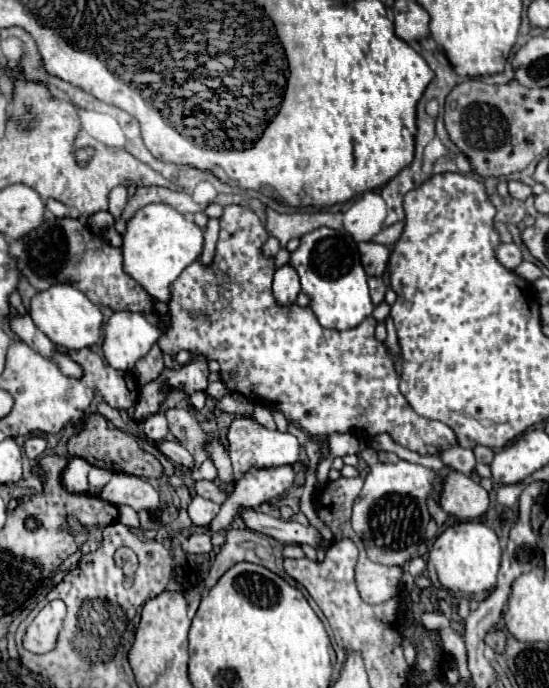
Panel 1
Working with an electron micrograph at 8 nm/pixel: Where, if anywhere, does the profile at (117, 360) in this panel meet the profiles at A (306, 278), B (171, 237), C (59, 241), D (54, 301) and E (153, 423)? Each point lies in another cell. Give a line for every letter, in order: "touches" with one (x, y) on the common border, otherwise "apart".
A: apart
B: apart
C: touches (127, 310)
D: touches (102, 329)
E: apart

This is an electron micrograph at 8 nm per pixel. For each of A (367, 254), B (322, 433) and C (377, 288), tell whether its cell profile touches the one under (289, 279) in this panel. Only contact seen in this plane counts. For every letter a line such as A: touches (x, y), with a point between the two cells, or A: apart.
A: apart
B: touches (273, 293)
C: apart

